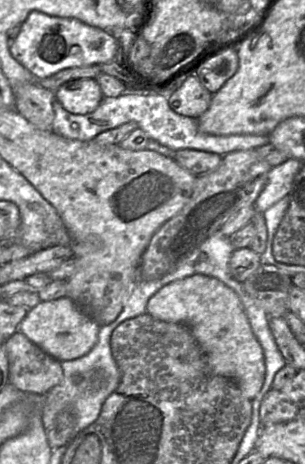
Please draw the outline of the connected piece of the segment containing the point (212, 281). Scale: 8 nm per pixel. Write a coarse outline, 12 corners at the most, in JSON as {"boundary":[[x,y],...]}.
{"boundary":[[195,274],[146,308],[186,325],[212,373],[250,400],[264,353],[234,290]]}

